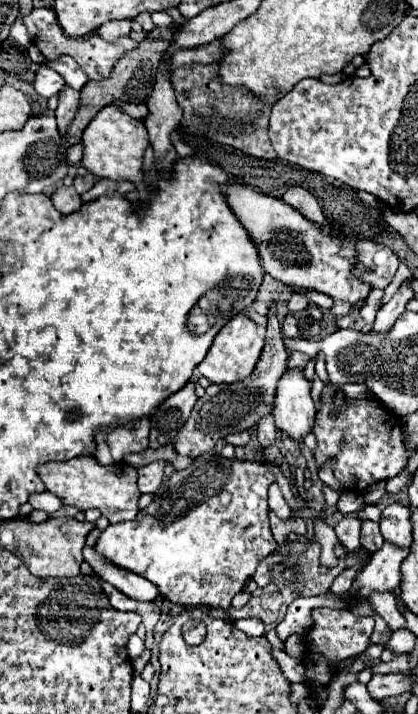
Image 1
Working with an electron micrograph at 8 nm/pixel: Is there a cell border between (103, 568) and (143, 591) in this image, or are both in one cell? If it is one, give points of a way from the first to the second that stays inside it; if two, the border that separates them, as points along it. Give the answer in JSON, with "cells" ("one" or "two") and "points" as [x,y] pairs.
{"cells":"one","points":[[123,582]]}

